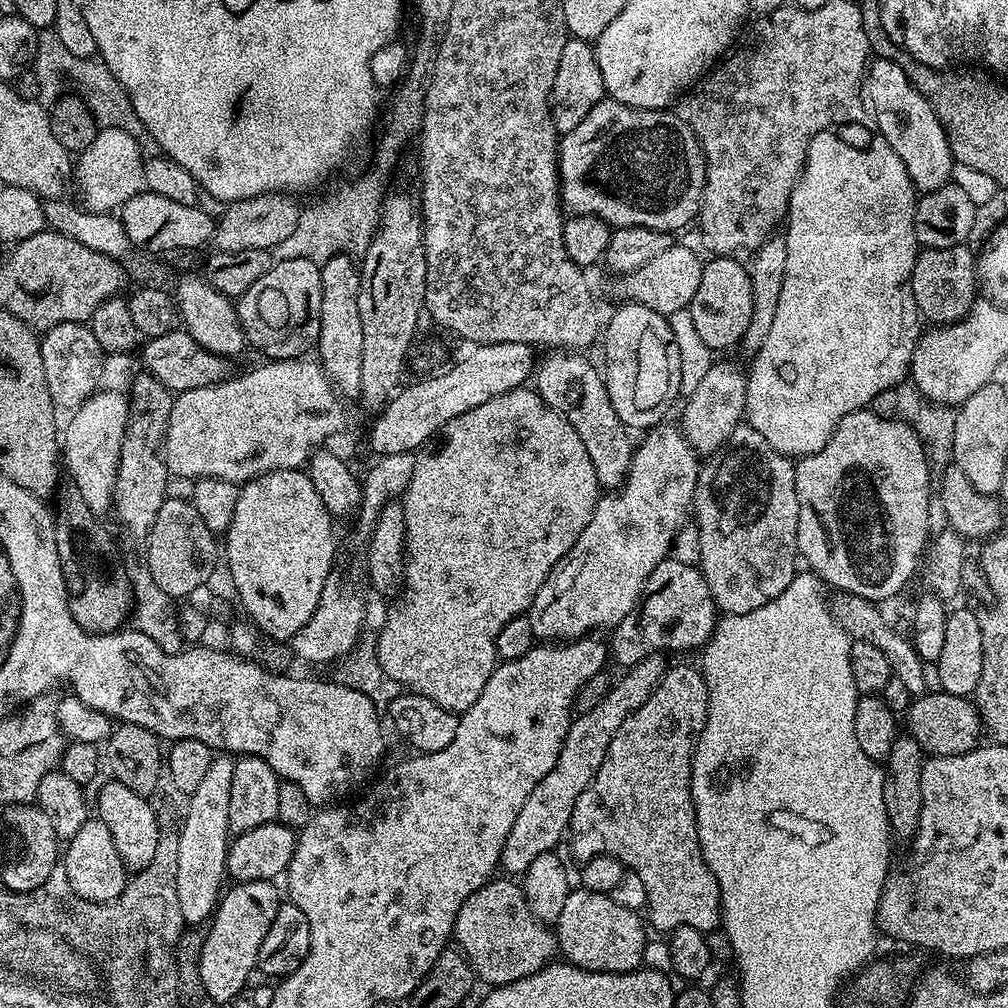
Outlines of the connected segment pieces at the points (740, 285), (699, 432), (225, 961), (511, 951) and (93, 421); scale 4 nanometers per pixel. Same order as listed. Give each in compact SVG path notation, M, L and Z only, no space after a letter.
M717 255L712 261L707 261L702 270L702 282L698 282L698 294L694 294L690 311L694 318L694 326L708 348L719 350L719 348L732 348L735 344L737 347L743 341L746 326L750 326L750 318L754 314L754 294L747 267L743 263L739 264L732 256Z
M713 362L710 370L706 370L706 375L702 377L702 382L698 382L698 390L694 390L694 394L683 401L684 413L678 419L678 424L696 453L717 452L745 419L747 381L747 375L741 369L739 372L734 365Z
M271 880L233 883L232 889L229 892L227 889L219 897L219 903L207 925L208 932L203 933L200 973L202 985L206 986L206 994L210 994L210 998L214 998L214 1002L222 1006L231 1005L243 993L240 991L247 986L248 979L256 972L262 938L266 938L266 930L270 930L270 922L274 922L274 914L282 903L282 897L276 893L276 886Z
M493 878L483 884L458 910L454 940L464 957L470 962L470 966L476 971L477 981L488 983L488 986L499 986L518 982L538 970L542 970L548 964L553 963L558 956L556 933L543 920L539 920L530 910L530 906L524 897L524 889L515 879Z
M97 390L85 404L71 413L68 425L62 428L62 460L71 483L78 486L86 506L97 514L112 506L112 491L118 470L122 434L128 421L128 396L120 392Z

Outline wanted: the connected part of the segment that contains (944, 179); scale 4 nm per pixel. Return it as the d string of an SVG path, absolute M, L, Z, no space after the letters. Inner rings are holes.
M873 59L866 69L866 100L870 105L874 124L876 120L876 128L880 131L877 132L879 139L885 140L894 154L902 158L902 166L906 166L906 174L917 193L933 192L951 181L954 161L946 134L934 114L932 103L915 88L910 78L906 78L902 66L898 66L893 60Z

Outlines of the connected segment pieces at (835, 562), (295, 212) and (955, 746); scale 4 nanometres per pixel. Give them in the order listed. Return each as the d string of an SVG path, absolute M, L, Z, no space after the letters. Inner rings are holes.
M861 410L858 412L851 412L846 414L846 418L842 418L842 422L838 422L838 426L834 430L834 434L830 438L830 442L826 442L826 446L822 446L822 450L818 450L813 456L801 456L796 464L796 493L798 494L798 552L804 560L809 569L815 575L819 576L825 585L833 584L833 589L841 592L849 592L850 594L858 594L862 598L871 600L873 602L881 602L880 600L888 600L891 596L896 596L908 584L908 579L916 572L916 567L919 566L920 560L922 564L922 557L925 555L926 549L930 544L930 531L928 532L928 511L934 508L934 472L930 467L928 461L928 453L925 451L923 442L919 438L919 434L912 428L911 424L907 424L900 418L893 418L894 420L887 420L884 416L879 416L878 413L872 412L873 410Z
M264 192L261 196L251 196L231 201L224 213L216 220L211 247L218 252L234 250L262 250L268 252L282 239L289 237L301 218L302 205L288 194Z
M929 690L924 695L915 697L908 705L906 719L908 719L907 731L929 757L966 754L975 750L981 743L980 711L976 709L975 703L966 696Z

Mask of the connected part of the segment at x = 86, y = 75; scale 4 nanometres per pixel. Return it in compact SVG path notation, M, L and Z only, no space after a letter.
M39 29L37 36L38 50L35 52L32 71L38 75L43 85L48 86L48 83L54 81L58 74L68 74L78 81L79 86L84 90L82 91L82 96L99 129L125 131L138 144L138 148L143 153L145 159L161 155L158 142L155 141L150 130L146 129L146 124L138 117L137 111L134 110L133 104L125 92L125 88L114 78L114 74L110 73L103 60L97 57L90 59L78 58L77 55L71 54L70 50L59 41L56 32L52 29Z

